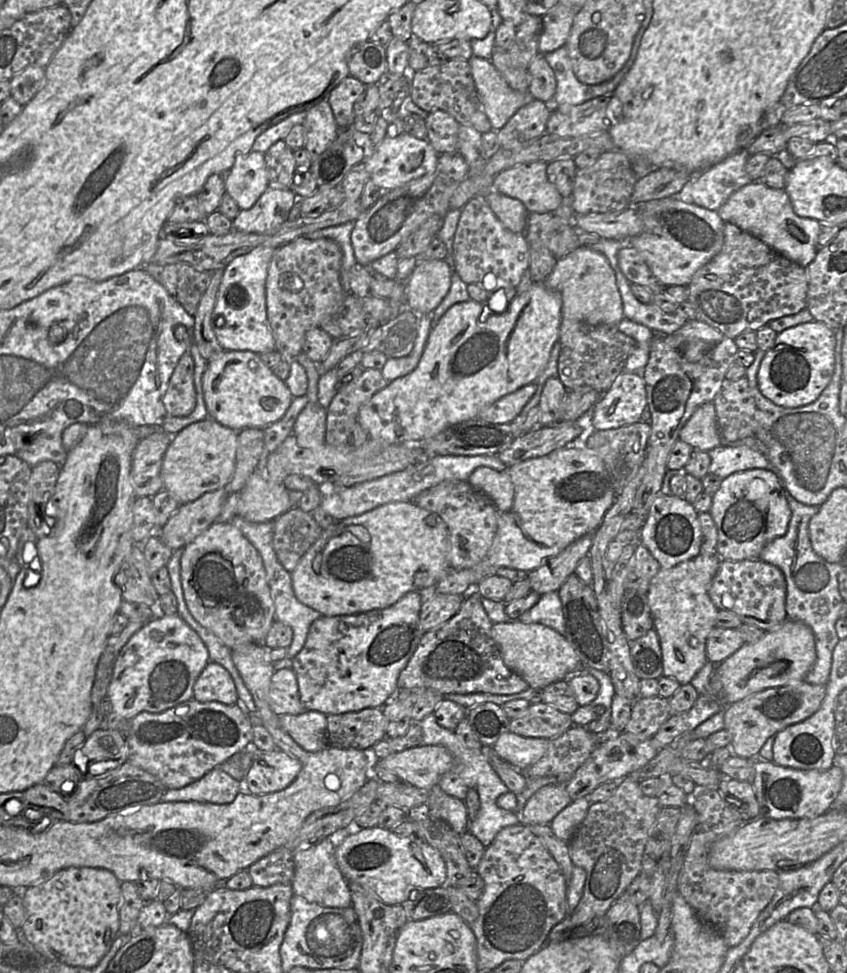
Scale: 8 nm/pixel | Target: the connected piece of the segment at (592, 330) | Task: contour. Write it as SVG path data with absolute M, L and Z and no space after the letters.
M561 319L559 340L561 351L558 359L558 378L567 390L590 386L600 395L604 394L624 372L636 341L623 334L618 325L589 325L584 322Z

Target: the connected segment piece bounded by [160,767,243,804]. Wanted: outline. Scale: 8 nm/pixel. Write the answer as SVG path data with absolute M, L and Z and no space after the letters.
M216 767L185 787L166 790L160 801L229 804L242 789L242 783Z

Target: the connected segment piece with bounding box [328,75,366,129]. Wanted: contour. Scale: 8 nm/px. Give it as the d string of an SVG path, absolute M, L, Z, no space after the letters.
M348 75L330 92L328 102L339 129L352 127L354 123L354 104L365 88L365 84Z

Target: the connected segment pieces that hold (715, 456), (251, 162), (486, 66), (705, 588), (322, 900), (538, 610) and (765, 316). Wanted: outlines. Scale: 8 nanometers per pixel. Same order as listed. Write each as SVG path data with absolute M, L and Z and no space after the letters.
M722 444L707 452L711 458L708 473L724 479L729 475L751 469L766 469L777 474L767 457L752 447Z
M264 153L239 155L224 174L225 190L241 210L250 209L269 187Z
M473 55L467 61L483 110L490 121L492 130L498 131L533 97L529 93L510 88L490 60Z
M700 553L695 558L681 562L672 568L660 568L650 580L646 595L653 628L659 639L663 675L675 679L680 685L690 683L696 673L708 662L706 641L710 631L716 627L716 616L719 611L711 601L709 589L722 560L718 554L704 555Z
M329 837L294 851L295 872L291 883L293 895L308 903L326 907L347 908L352 904L348 882L341 873L335 858L335 846Z
M557 591L540 596L539 601L517 619L525 624L539 623L565 634L565 620L562 604Z
M725 222L722 250L693 275L687 286L696 319L735 339L745 331L757 331L770 321L806 309L806 268L777 253L751 233Z

